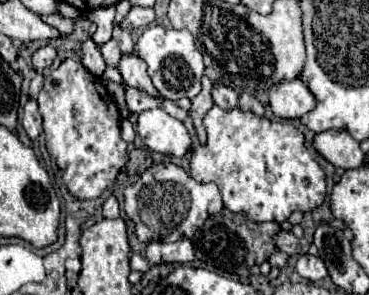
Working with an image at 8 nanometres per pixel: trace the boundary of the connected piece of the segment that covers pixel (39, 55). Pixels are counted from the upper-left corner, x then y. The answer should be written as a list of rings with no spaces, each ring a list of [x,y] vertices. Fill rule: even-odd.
[[[44,45],[32,55],[32,65],[36,71],[44,71],[46,67],[52,65],[54,57],[56,57],[56,49],[52,45]]]

